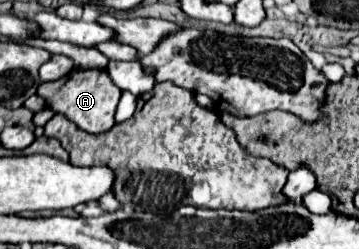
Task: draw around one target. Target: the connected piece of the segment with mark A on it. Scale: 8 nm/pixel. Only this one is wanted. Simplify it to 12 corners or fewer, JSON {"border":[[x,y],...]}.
{"border":[[73,68],[37,94],[81,130],[115,124],[121,90],[99,68]]}

